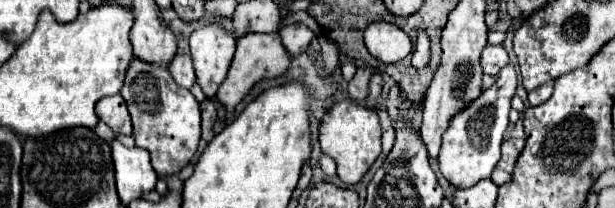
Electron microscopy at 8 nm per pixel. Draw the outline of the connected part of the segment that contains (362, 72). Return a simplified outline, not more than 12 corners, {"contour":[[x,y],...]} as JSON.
{"contour":[[359,68],[349,82],[349,96],[363,102],[367,98],[369,68]]}

